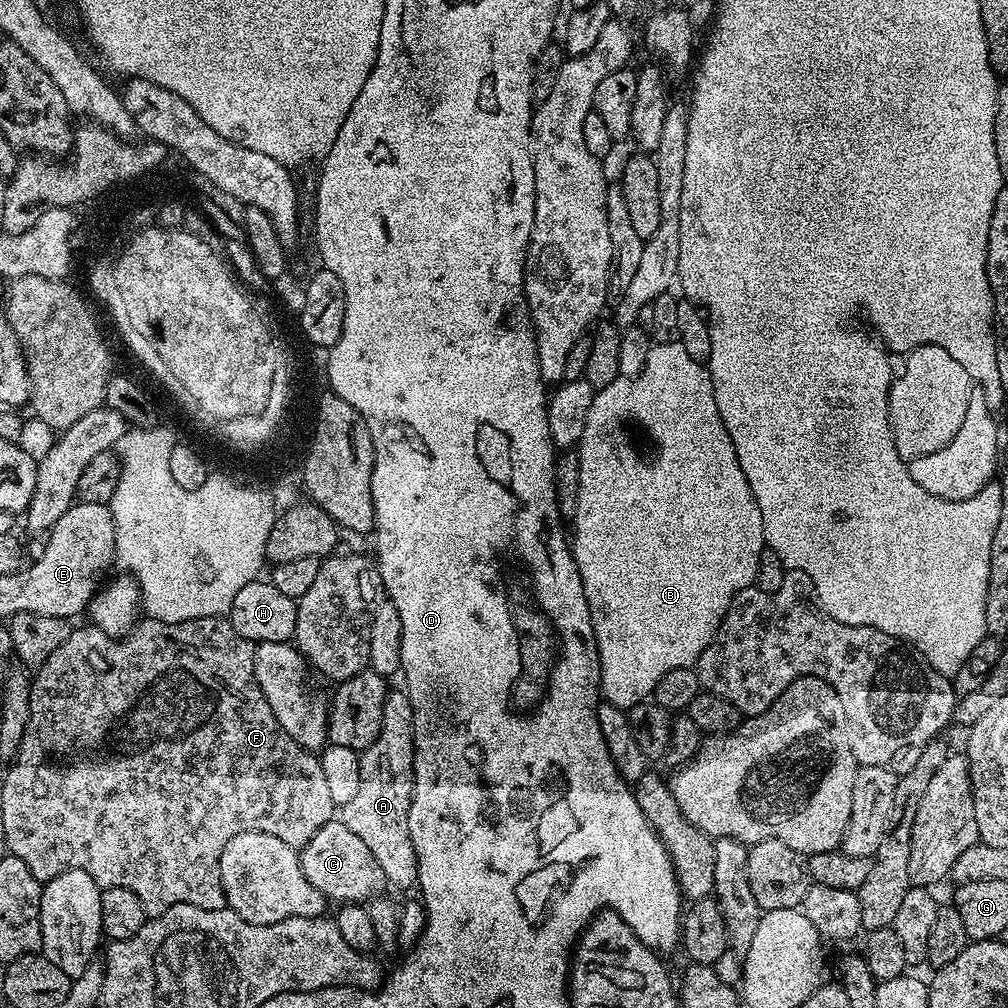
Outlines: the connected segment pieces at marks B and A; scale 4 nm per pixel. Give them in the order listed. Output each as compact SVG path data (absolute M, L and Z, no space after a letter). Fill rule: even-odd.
M679 339L653 343L650 354L646 354L646 366L642 374L631 378L621 375L614 382L610 382L610 386L595 393L590 412L586 415L586 426L578 445L578 455L580 458L578 510L574 517L576 529L573 532L571 529L570 532L570 547L572 557L578 566L578 574L582 578L594 626L603 699L609 704L627 710L634 704L647 701L655 693L660 679L670 670L691 668L695 665L700 655L708 649L710 642L716 637L716 631L728 613L730 602L743 588L755 585L758 558L764 553L766 545L728 544L728 540L732 540L732 482L742 480L742 466L738 466L738 454L734 454L734 442L730 434L726 434L726 426L722 422L722 414L714 398L712 376L705 365L690 358L690 354L686 354L686 346L682 346ZM628 420L640 420L640 424L648 424L648 432L656 436L656 444L660 444L660 456L656 456L656 464L648 464L648 460L640 460L640 456L632 452L632 444L628 444L628 432L624 432L624 428L628 428Z
M404 690L389 691L382 710L382 726L375 742L360 756L358 794L342 806L344 824L366 846L391 884L412 884L416 878L416 855L410 842L408 811L412 805L412 755L416 752L412 733L412 707Z

